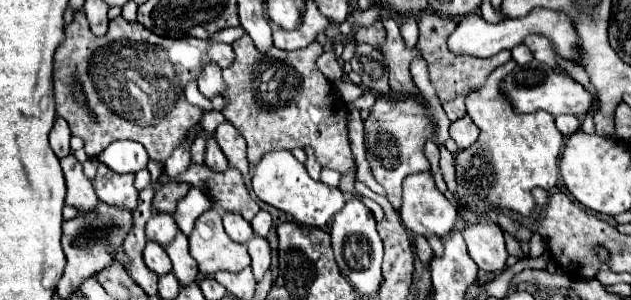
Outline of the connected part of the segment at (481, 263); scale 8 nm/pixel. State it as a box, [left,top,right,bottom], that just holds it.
[463,221,509,273]

